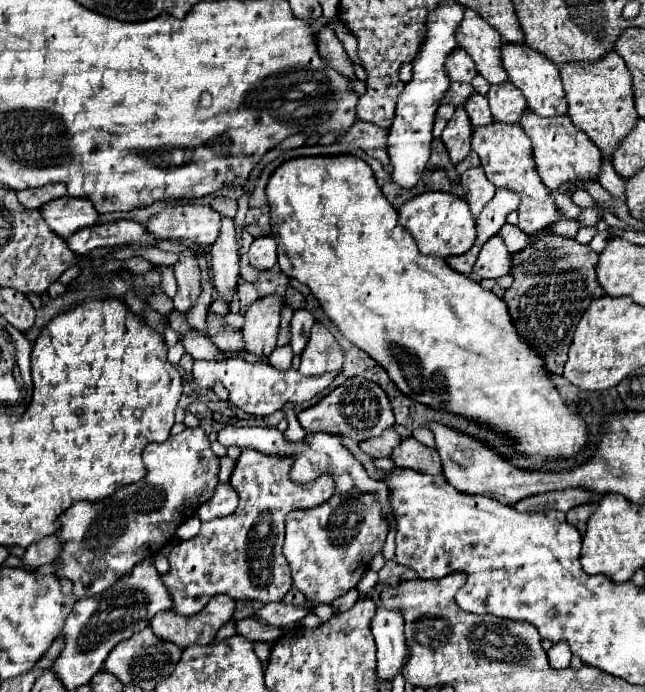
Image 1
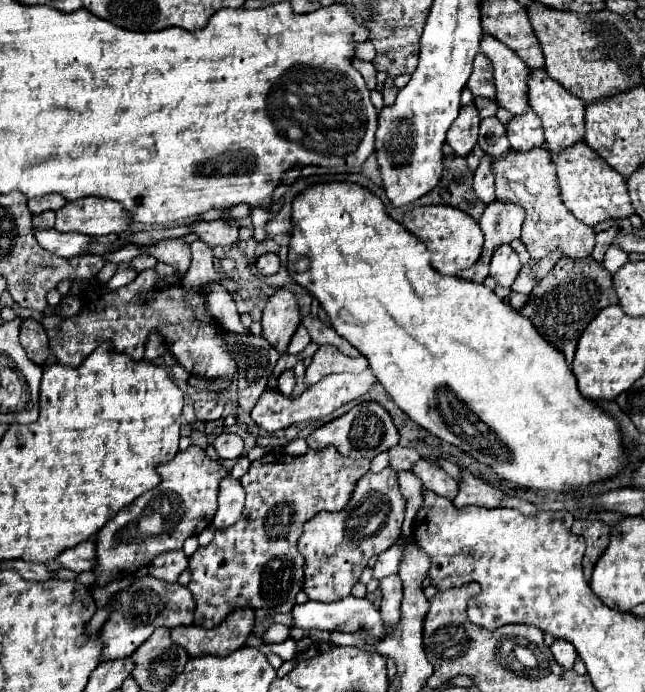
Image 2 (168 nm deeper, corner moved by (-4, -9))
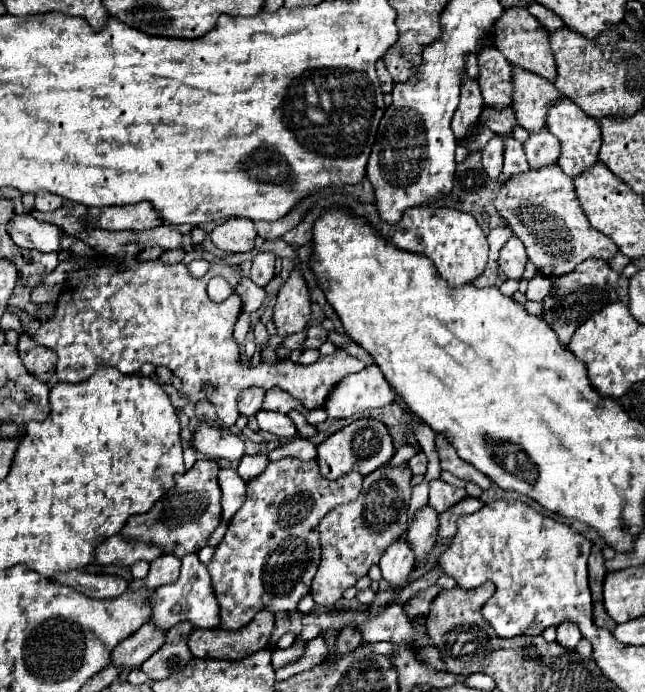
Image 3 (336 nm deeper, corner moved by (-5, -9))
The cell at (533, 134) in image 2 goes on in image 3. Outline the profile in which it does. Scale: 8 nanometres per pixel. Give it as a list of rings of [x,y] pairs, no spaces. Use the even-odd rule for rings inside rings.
[[[546,128],[540,134],[530,134],[524,144],[524,152],[528,156],[528,164],[532,170],[540,170],[544,166],[554,166],[556,158],[560,158],[560,142]]]

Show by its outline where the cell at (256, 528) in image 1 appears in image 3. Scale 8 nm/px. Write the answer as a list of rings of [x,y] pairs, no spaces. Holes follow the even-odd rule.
[[[290,456],[270,462],[258,478],[250,480],[246,502],[230,520],[228,532],[208,564],[220,604],[220,628],[240,630],[260,610],[296,610],[300,598],[310,592],[320,564],[320,520],[336,506],[356,500],[362,480],[360,474],[328,480],[320,474],[316,460],[304,462]]]

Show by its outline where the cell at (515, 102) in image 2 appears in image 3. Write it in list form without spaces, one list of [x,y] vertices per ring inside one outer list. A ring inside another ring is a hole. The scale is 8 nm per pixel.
[[[512,68],[514,82],[514,112],[518,124],[528,132],[546,128],[546,112],[550,104],[560,98],[560,92],[552,82],[544,80],[538,74],[526,72],[522,68]]]

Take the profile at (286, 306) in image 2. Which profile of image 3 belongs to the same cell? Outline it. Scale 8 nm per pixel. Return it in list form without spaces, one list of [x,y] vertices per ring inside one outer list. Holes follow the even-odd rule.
[[[298,266],[278,292],[274,306],[274,324],[280,336],[290,336],[306,328],[310,320],[310,292]]]

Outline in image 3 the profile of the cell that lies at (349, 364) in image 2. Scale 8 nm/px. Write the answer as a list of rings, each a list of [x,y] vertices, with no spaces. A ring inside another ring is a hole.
[[[130,240],[120,254],[106,258],[88,256],[88,266],[66,278],[54,316],[42,322],[34,334],[34,342],[38,346],[58,352],[56,376],[60,382],[78,384],[88,380],[100,366],[118,368],[126,376],[134,374],[134,368],[140,368],[146,362],[166,366],[182,380],[180,394],[184,394],[192,404],[200,400],[212,402],[218,418],[232,426],[238,418],[236,396],[244,388],[280,388],[300,400],[304,408],[318,410],[324,406],[328,394],[338,382],[366,368],[362,360],[346,354],[344,350],[338,350],[332,356],[320,356],[310,366],[294,364],[292,360],[244,366],[238,344],[232,338],[232,328],[242,312],[240,296],[232,292],[230,298],[216,304],[206,294],[208,280],[214,276],[228,278],[230,286],[236,288],[240,284],[238,270],[228,264],[214,262],[206,276],[192,278],[184,262],[138,262],[140,252],[142,248]],[[108,258],[116,260],[116,264],[106,264]],[[206,386],[214,388],[212,396],[204,396]]]

